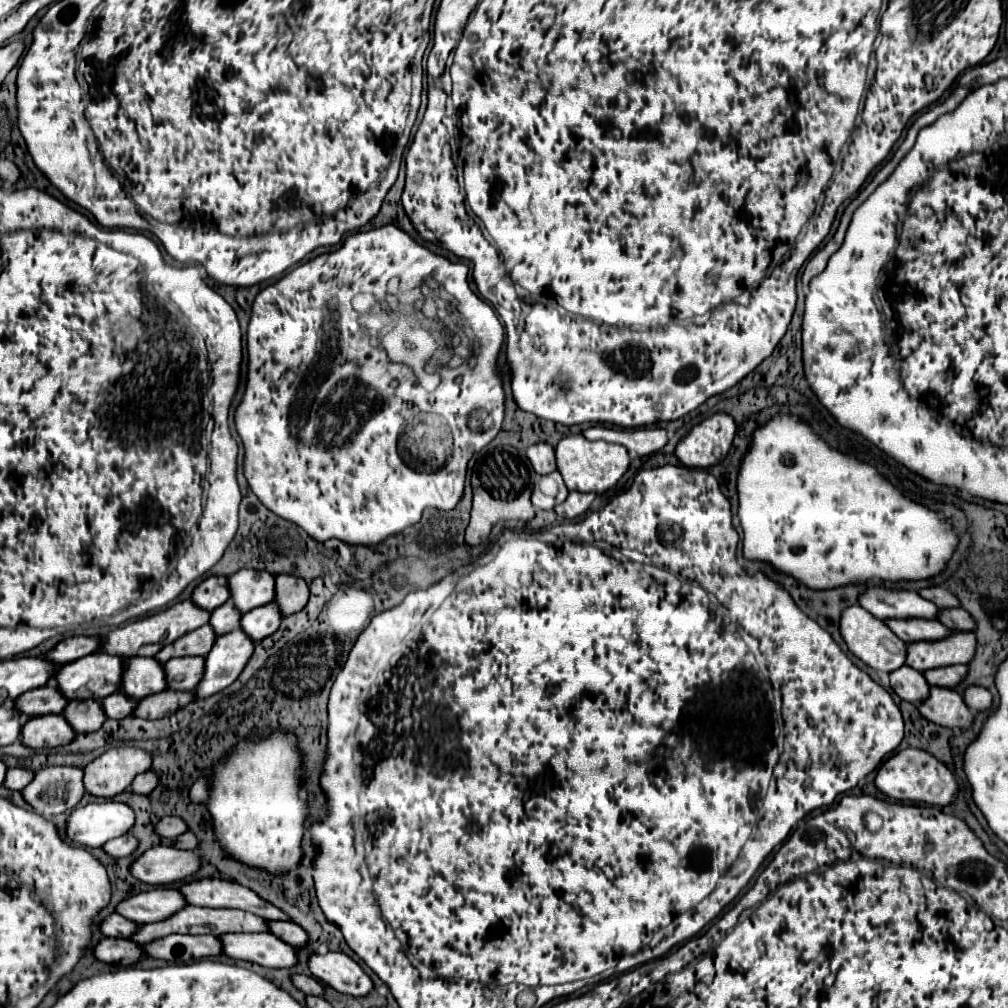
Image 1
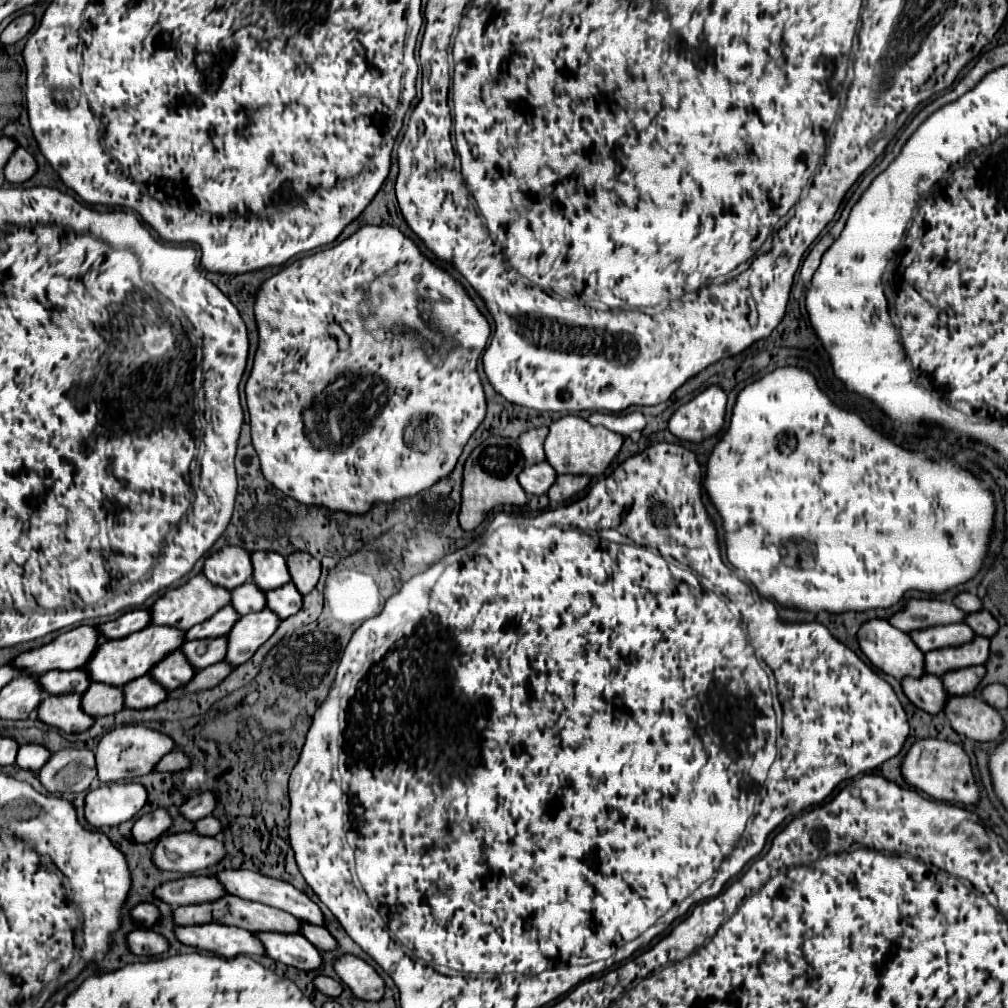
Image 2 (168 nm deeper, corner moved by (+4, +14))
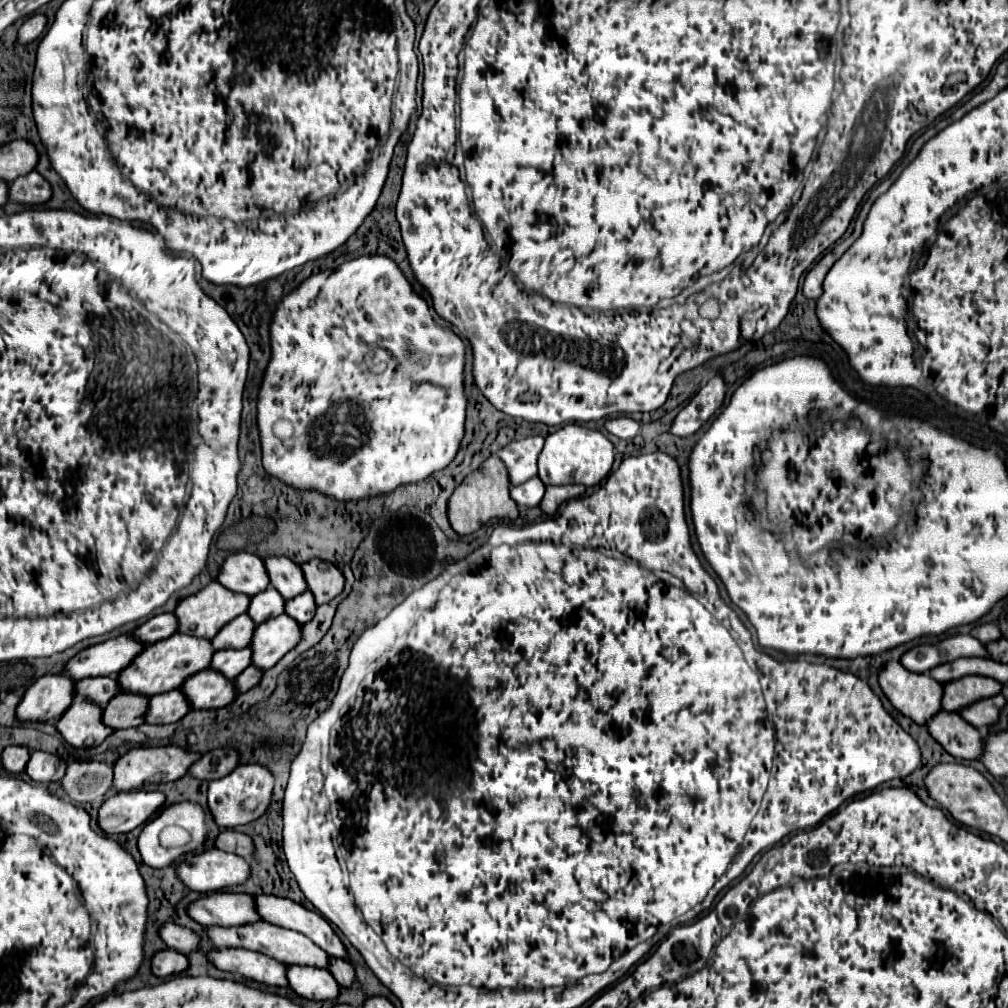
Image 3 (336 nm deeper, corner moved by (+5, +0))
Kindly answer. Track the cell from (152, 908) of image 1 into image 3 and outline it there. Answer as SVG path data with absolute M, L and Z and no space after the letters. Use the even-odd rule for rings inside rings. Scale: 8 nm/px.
M211 892L189 904L187 914L201 926L237 926L259 920L253 898L235 892Z

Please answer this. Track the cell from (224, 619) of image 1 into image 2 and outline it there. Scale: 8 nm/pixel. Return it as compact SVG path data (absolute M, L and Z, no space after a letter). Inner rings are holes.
M248 580L232 590L232 606L240 616L260 612L266 608L266 592L258 590L258 586L254 586L254 580Z

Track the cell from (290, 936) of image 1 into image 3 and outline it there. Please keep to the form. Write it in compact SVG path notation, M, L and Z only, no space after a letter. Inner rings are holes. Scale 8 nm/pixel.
M329 958L331 962L329 962L329 972L333 974L333 978L339 982L339 986L351 986L351 982L353 982L353 978L355 978L355 970L353 970L353 966L347 962L347 960L343 960L343 958Z

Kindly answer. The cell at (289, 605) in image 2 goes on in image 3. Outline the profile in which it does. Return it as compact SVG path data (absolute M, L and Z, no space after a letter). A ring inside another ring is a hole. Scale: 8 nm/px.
M309 590L303 592L301 596L295 596L293 600L285 602L285 614L291 616L299 624L309 622L313 618L313 614L315 614L315 608L317 606L315 606L315 600L313 600Z

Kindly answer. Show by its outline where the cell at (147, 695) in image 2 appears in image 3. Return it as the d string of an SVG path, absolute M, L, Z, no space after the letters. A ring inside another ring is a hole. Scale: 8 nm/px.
M179 690L163 692L163 694L149 698L145 722L147 724L171 724L171 722L181 720L189 710L191 706L187 704L185 696Z

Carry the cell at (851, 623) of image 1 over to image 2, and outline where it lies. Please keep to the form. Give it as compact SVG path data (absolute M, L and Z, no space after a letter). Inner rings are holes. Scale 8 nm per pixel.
M886 620L866 622L858 632L858 642L860 642L860 648L866 654L866 658L872 662L872 666L880 668L888 676L894 676L898 682L902 682L902 678L906 678L906 676L922 678L926 674L926 670L922 666L922 652L918 650L918 646L914 646L914 642L908 634L896 630Z

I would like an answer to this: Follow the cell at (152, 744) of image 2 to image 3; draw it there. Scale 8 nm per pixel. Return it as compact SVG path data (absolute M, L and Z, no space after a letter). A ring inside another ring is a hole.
M135 746L119 756L113 764L113 788L117 792L131 792L143 788L143 784L173 782L187 774L187 768L199 758L197 752L179 746Z

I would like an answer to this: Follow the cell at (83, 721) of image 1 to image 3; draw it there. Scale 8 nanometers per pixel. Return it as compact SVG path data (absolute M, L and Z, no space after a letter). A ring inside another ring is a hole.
M119 692L103 708L103 724L113 730L139 726L143 724L145 704L147 704L145 696L125 696L123 692Z

